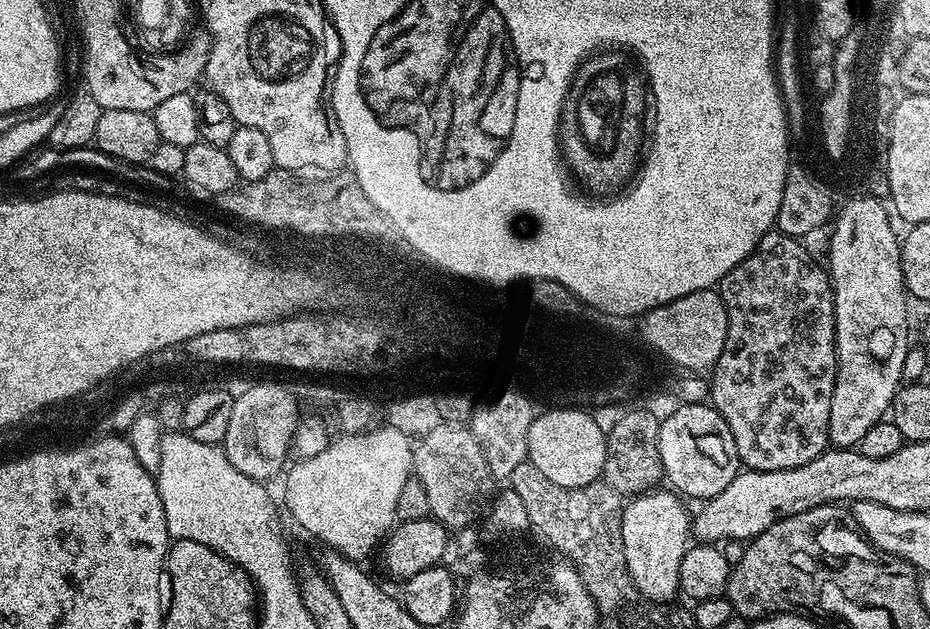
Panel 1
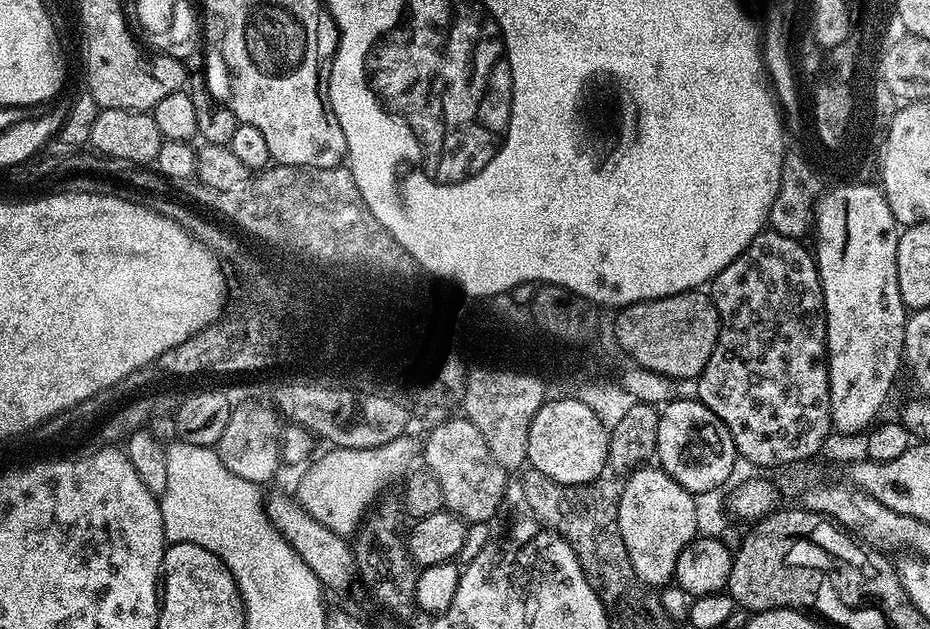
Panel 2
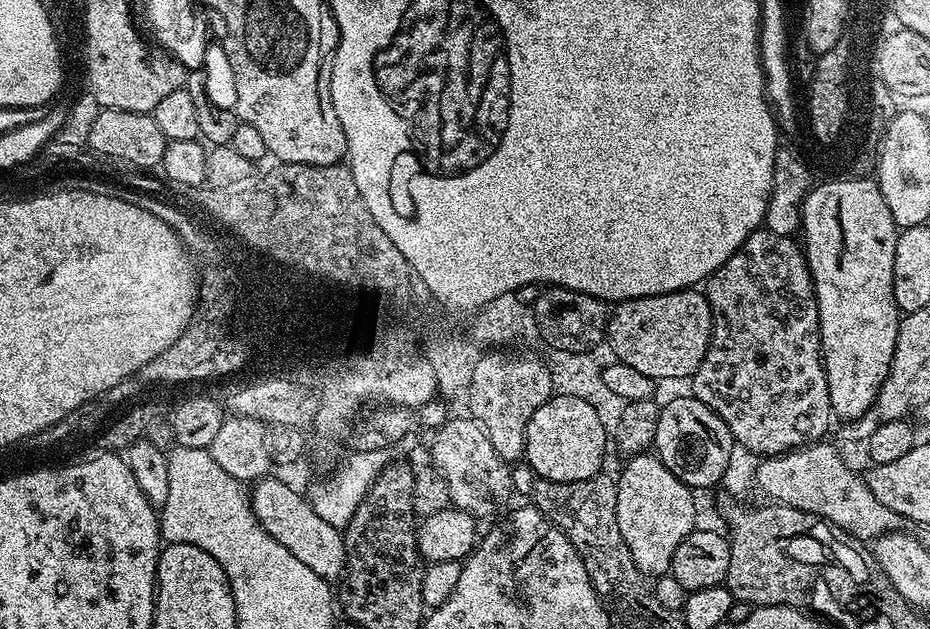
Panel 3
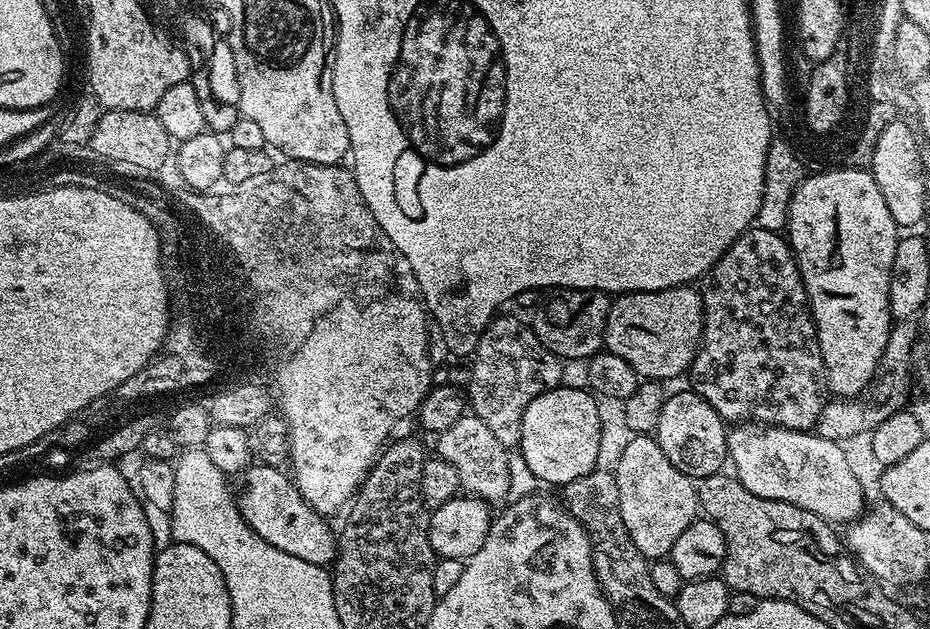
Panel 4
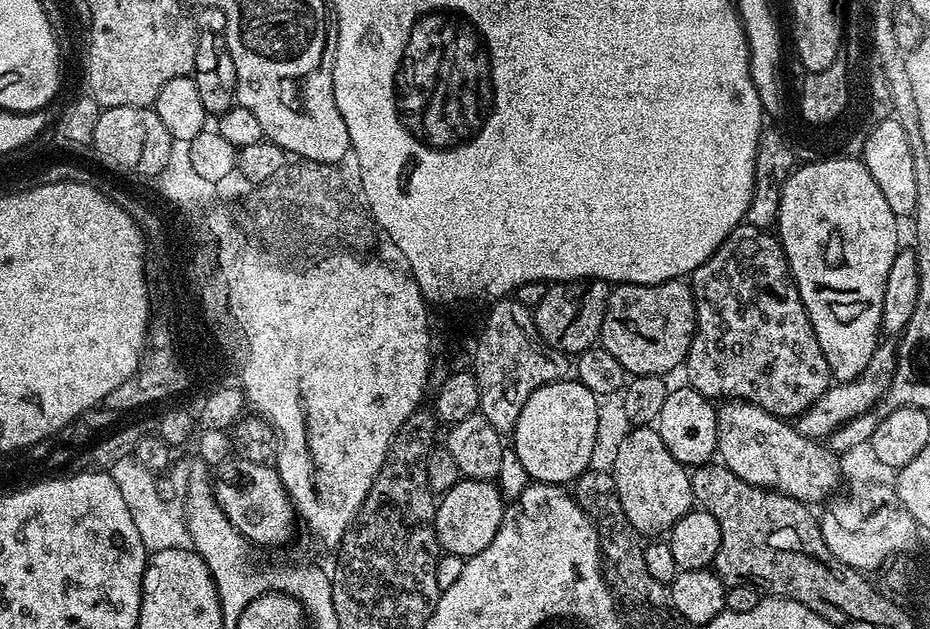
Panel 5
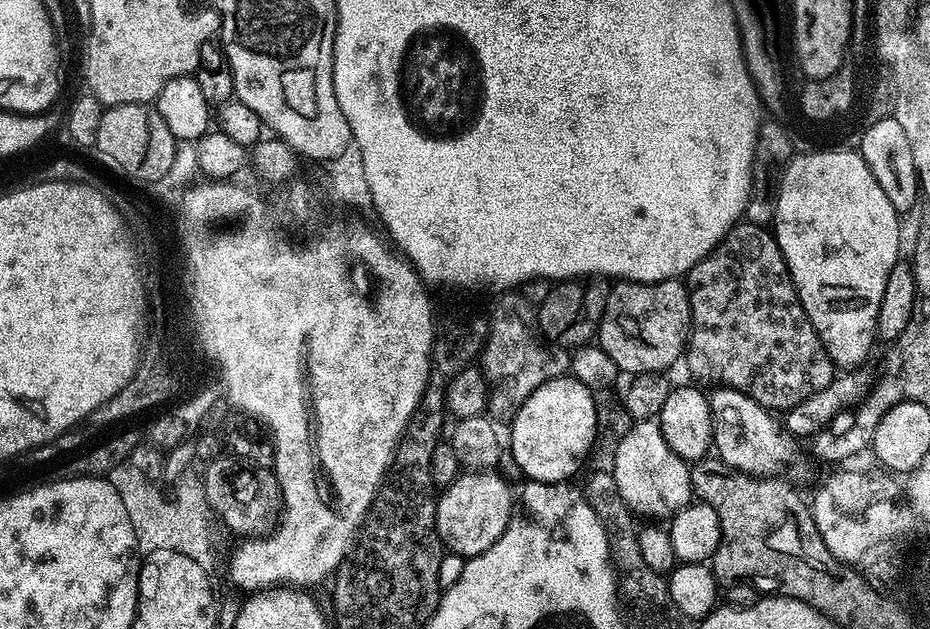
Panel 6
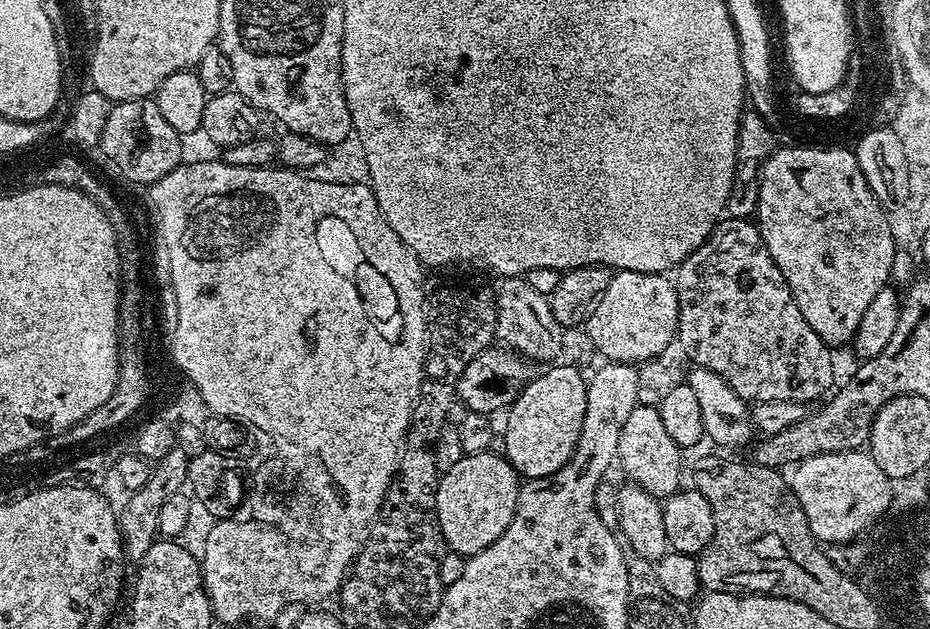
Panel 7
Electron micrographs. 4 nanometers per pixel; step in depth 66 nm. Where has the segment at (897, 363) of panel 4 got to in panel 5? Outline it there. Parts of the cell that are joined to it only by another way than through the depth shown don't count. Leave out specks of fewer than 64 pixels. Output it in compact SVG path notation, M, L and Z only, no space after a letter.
M881 343L876 349L874 358L870 358L866 370L858 378L836 382L829 386L822 394L822 398L815 400L801 416L795 417L794 427L798 430L798 434L802 434L811 440L824 442L844 424L862 414L873 411L892 381L892 375L896 369L897 351L898 348L895 343Z

